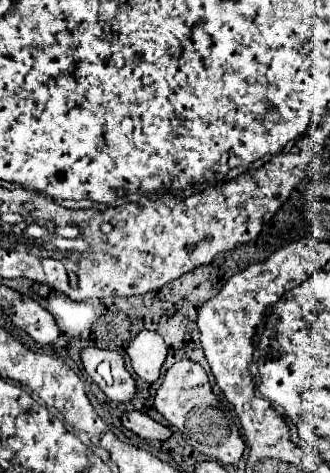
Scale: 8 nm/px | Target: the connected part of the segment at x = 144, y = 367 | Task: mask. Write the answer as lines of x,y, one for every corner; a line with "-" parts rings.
141,331
129,343
127,355
131,359
133,371
141,379
153,383
161,375
161,367
163,367
163,361
167,357
167,345
165,345
165,341
161,339
159,333
155,333
155,331

